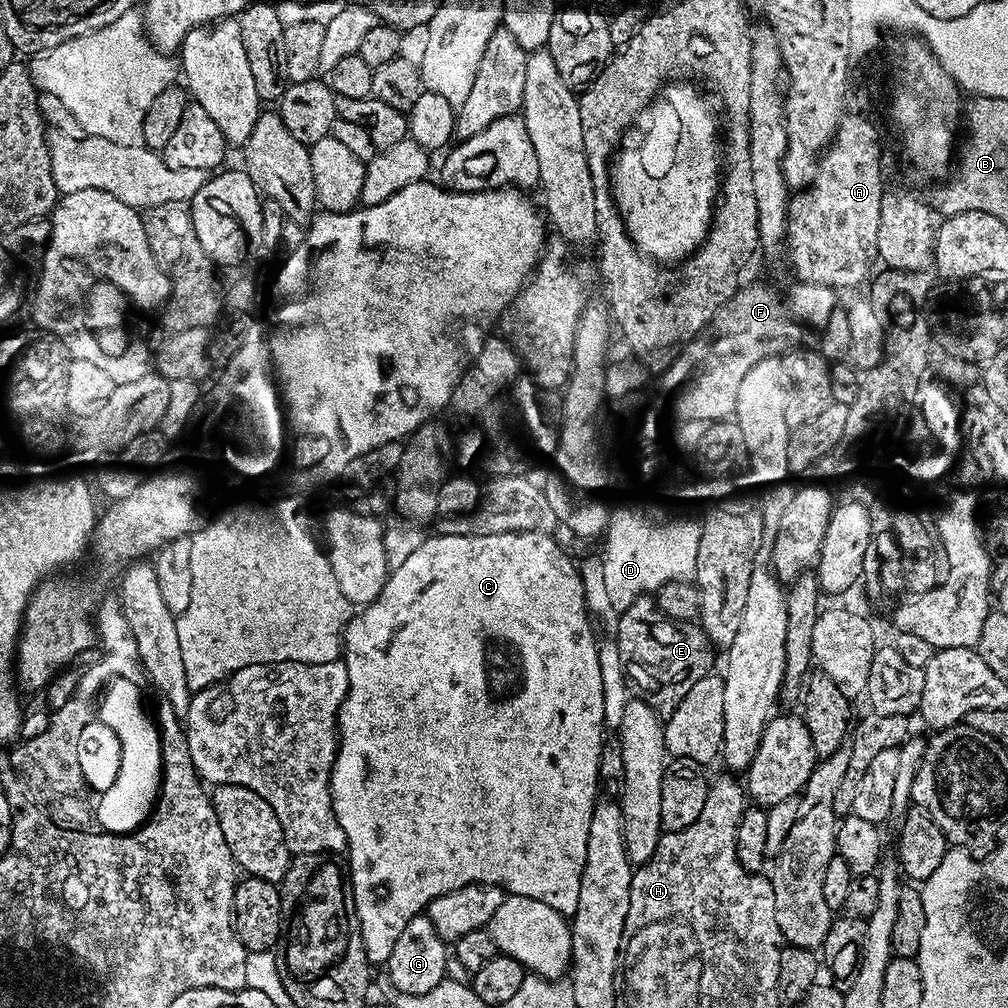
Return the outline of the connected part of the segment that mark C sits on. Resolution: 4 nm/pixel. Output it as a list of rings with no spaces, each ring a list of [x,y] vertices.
[[[544,530],[535,532],[499,532],[498,534],[486,534],[485,536],[446,536],[433,534],[428,537],[402,566],[391,569],[384,588],[378,594],[373,604],[363,605],[348,621],[344,631],[344,651],[342,659],[348,671],[348,693],[340,707],[338,717],[338,747],[336,761],[332,767],[332,805],[334,814],[346,830],[348,846],[347,871],[350,873],[352,889],[354,890],[354,906],[358,910],[358,922],[362,926],[362,942],[366,946],[369,965],[387,965],[390,958],[390,950],[394,950],[394,942],[398,942],[398,934],[406,930],[406,922],[410,918],[421,915],[427,909],[428,904],[434,898],[442,894],[450,894],[454,890],[462,890],[462,886],[471,884],[497,884],[505,893],[513,896],[525,896],[534,898],[538,902],[546,902],[554,910],[558,910],[567,917],[573,916],[578,910],[578,890],[582,886],[582,870],[586,866],[586,846],[590,838],[590,818],[598,799],[596,786],[601,783],[599,776],[600,751],[602,751],[606,739],[606,725],[604,722],[604,699],[602,698],[602,666],[600,665],[600,648],[596,644],[596,636],[592,633],[593,617],[588,611],[588,602],[584,597],[584,586],[580,577],[577,561],[571,560],[564,553],[564,548],[558,541]]]

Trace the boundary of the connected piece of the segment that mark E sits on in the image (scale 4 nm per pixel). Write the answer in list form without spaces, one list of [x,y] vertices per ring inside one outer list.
[[[651,595],[638,597],[625,612],[619,613],[614,627],[616,627],[614,643],[618,646],[625,677],[635,691],[636,688],[640,691],[637,693],[646,697],[647,704],[661,717],[668,718],[672,712],[678,710],[679,703],[686,698],[686,694],[689,694],[702,678],[706,678],[713,671],[714,645],[699,623],[670,619],[666,614],[662,614],[662,610],[656,606],[655,599]]]

